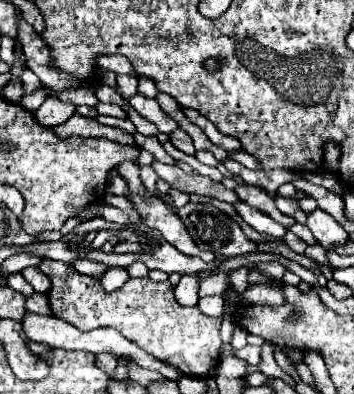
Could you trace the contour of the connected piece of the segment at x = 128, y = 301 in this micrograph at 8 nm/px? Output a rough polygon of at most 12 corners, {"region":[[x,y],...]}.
{"region":[[45,260],[49,306],[79,330],[111,326],[185,376],[217,370],[221,320],[169,282],[97,278]]}

